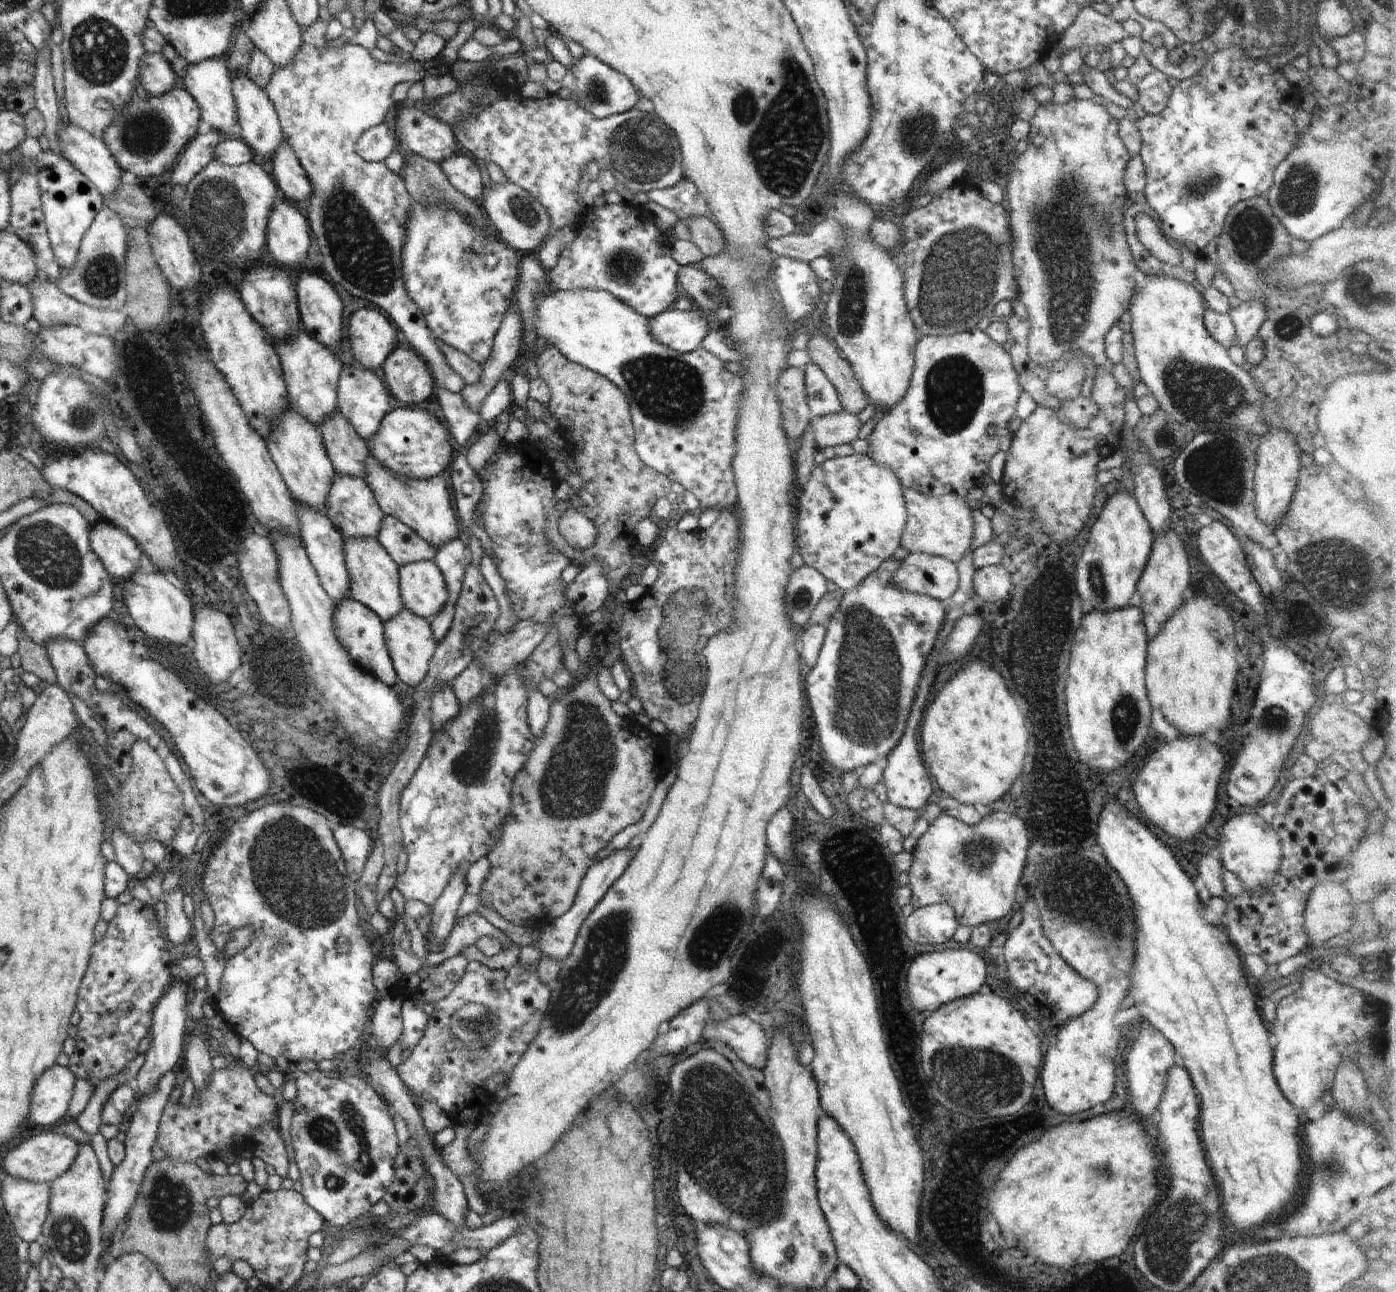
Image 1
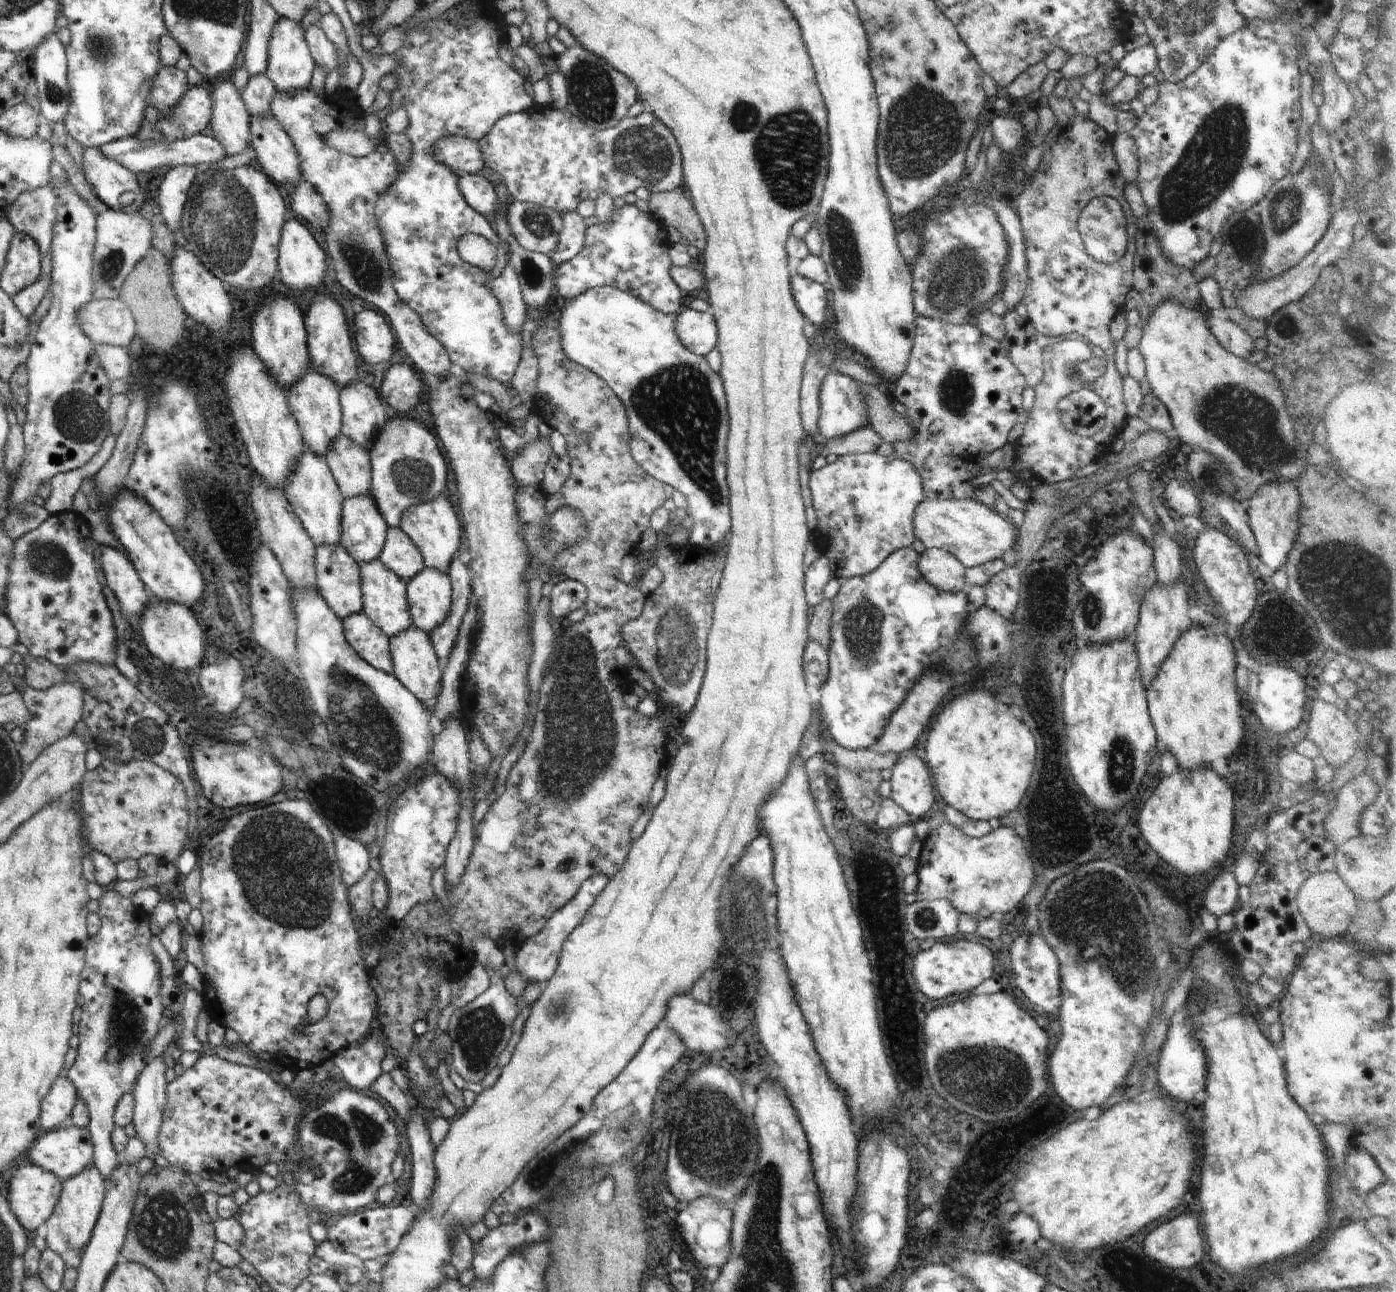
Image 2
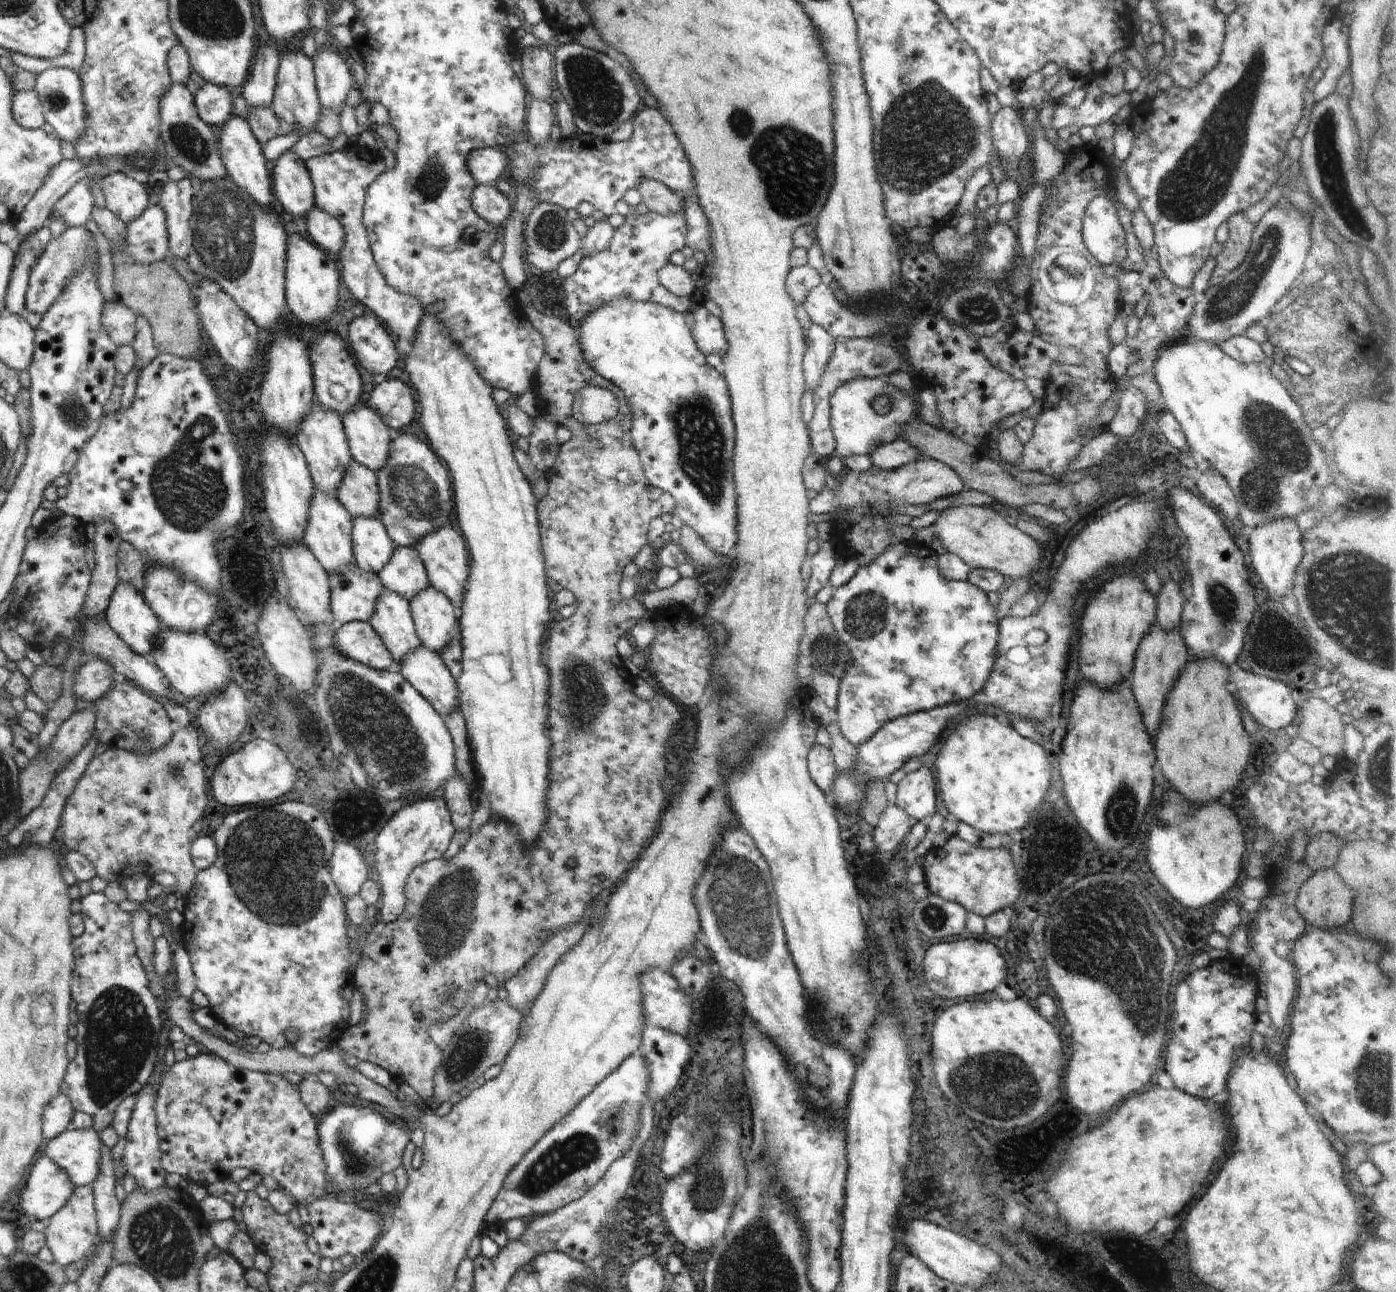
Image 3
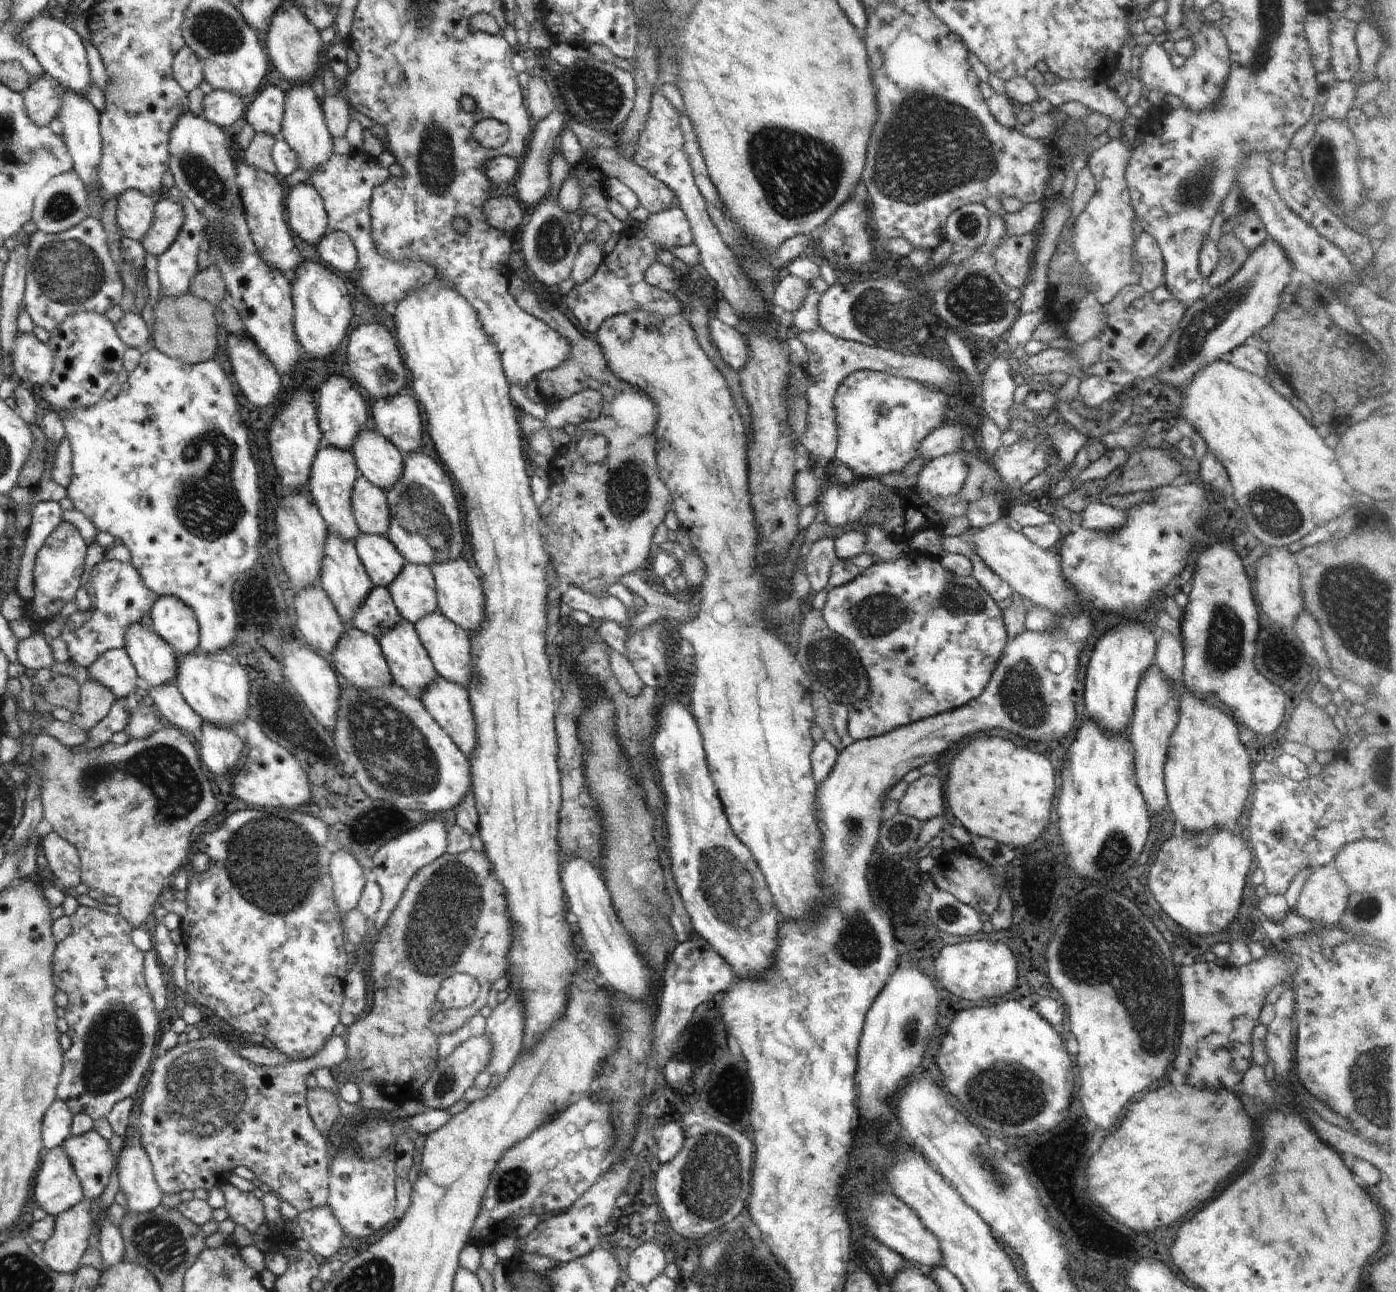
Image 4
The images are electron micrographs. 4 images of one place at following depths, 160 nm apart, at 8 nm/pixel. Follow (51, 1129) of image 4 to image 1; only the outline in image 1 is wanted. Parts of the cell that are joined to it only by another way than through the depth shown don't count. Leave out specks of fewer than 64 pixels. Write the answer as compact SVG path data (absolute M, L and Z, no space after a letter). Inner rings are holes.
M58 1064L40 1076L29 1106L29 1121L36 1130L53 1128L60 1118L66 1116L76 1081L67 1067Z

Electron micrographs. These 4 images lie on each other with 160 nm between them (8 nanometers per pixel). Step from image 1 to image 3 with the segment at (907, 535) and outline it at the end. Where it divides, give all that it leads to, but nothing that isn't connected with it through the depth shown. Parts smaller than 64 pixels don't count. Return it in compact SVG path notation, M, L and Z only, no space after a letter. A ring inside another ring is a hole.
M961 505L945 508L940 511L932 528L934 536L939 538L944 549L964 560L970 569L998 571L1009 581L1040 569L1038 561L1042 561L1043 546L1022 532L1017 525L1010 525L1004 519L1004 513L995 505Z

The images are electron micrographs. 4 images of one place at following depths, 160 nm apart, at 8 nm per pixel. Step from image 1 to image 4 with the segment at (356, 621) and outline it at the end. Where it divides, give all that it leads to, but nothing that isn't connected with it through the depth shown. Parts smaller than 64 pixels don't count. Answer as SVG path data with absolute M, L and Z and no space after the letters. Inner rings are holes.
M359 628L345 629L331 652L330 660L332 661L331 667L333 670L340 672L346 678L347 684L355 686L355 689L370 690L374 687L382 688L394 683L379 640Z

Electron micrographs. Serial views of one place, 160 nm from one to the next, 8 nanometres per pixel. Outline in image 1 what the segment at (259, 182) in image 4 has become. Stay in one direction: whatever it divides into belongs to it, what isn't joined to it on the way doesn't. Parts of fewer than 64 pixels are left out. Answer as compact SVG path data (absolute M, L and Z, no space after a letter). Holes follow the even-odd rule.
M211 58L201 60L186 66L186 76L180 79L180 83L192 98L198 103L202 120L210 124L212 129L226 134L237 122L236 101L231 89L231 76L227 68L226 59Z

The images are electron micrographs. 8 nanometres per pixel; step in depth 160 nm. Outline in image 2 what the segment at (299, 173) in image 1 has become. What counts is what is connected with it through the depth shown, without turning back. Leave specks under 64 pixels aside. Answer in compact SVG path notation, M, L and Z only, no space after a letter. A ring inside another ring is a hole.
M302 179L296 186L294 190L290 192L288 196L290 201L290 206L292 210L302 218L302 221L306 220L308 224L314 224L314 226L320 226L322 230L328 228L330 224L330 210L326 208L323 199L319 197L318 192Z

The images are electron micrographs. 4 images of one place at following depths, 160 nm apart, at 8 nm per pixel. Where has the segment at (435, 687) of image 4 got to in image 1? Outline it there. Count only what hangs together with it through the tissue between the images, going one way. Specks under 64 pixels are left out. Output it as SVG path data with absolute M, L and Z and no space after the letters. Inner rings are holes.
M404 608L393 619L384 621L383 627L386 646L398 678L414 688L425 679L438 643L430 624L424 617Z

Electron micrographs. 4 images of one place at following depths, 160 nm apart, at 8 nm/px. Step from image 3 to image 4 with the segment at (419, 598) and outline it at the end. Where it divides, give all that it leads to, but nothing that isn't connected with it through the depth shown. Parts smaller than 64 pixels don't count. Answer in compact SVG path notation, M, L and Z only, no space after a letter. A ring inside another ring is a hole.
M439 610L422 617L414 625L418 638L432 659L437 674L459 684L459 686L462 685L467 690L470 677L473 677L473 658L471 642L465 630L451 623L449 618L446 618Z

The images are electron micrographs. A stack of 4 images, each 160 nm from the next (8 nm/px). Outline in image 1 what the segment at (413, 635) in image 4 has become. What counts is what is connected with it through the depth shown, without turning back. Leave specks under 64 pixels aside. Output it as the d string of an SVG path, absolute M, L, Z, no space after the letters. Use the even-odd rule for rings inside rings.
M343 538L343 555L350 577L350 594L354 600L371 608L383 622L393 619L404 609L399 587L399 566L376 539Z

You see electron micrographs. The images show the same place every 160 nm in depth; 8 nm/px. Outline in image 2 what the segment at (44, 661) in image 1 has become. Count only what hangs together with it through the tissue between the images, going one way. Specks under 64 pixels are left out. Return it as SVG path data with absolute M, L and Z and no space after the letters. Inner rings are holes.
M26 657L25 679L29 687L35 690L47 690L52 686L63 684L66 674L61 668L41 657Z

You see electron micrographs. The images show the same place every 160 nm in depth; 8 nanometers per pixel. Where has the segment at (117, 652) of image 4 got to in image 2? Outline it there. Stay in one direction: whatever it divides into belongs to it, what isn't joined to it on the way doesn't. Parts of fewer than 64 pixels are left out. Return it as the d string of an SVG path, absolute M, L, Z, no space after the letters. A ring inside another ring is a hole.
M72 680L47 690L35 690L31 687L24 690L22 700L30 712L30 720L22 728L24 731L22 742L18 744L19 758L22 760L24 769L34 762L34 758L38 758L42 750L46 750L46 746L58 742L60 738L66 738L70 732L73 732L74 726L82 719L87 689Z

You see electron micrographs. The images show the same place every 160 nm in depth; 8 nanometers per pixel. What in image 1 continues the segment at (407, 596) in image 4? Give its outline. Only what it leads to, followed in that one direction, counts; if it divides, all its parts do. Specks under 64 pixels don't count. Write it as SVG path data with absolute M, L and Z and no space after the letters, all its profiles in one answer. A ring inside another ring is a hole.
M384 515L375 538L398 566L418 561L433 562L434 549L407 524L390 515Z

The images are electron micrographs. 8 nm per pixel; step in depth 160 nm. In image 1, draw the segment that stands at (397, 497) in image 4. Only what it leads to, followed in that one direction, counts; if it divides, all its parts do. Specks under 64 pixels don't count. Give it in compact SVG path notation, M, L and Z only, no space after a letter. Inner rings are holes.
M396 408L382 418L378 432L368 440L370 453L372 453L383 467L391 473L402 473L415 479L434 478L443 474L451 466L455 452L452 449L453 436L448 428L444 427L438 419L426 409L422 408Z

